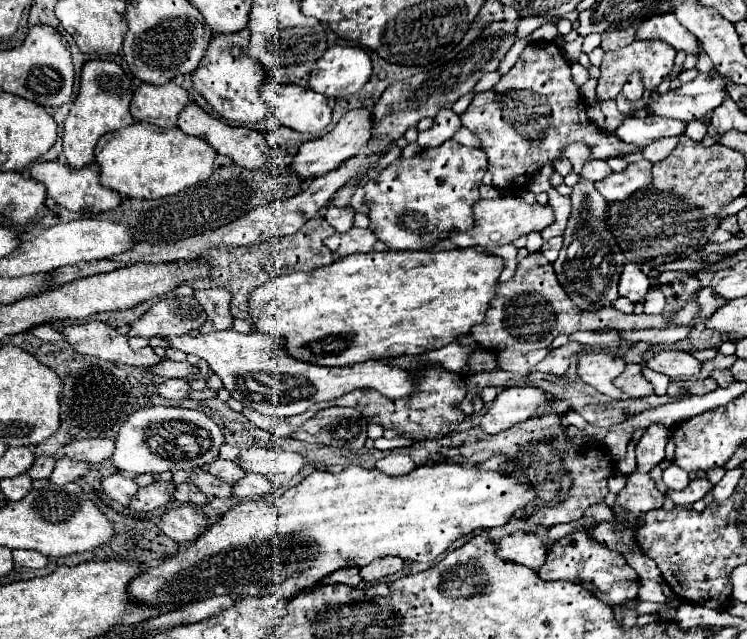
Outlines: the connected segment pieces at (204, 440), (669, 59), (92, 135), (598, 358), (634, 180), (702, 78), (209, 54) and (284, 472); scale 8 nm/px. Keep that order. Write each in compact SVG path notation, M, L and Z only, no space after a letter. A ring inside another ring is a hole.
M151 406L133 412L125 420L119 436L115 438L115 452L111 462L121 472L131 476L145 472L161 474L165 470L177 468L205 468L217 458L219 446L223 442L223 430L207 414L187 408Z
M635 40L629 46L623 46L623 48L605 52L603 62L601 62L601 76L599 76L599 84L597 84L597 96L599 96L599 100L615 98L621 92L623 84L627 82L627 78L633 72L639 72L641 74L641 80L643 80L645 90L651 90L651 88L659 86L667 78L667 74L671 72L675 54L677 52L669 44L663 44L661 40L651 40L651 42L639 42L639 40Z
M89 60L83 64L79 94L65 118L65 128L63 128L63 154L71 168L83 168L91 164L95 160L93 150L97 140L103 134L125 128L133 122L129 114L131 98L133 98L131 78L119 64L109 60Z
M589 352L587 356L579 356L577 372L579 378L591 384L601 394L611 398L621 398L621 390L613 386L613 378L625 370L625 362L619 356L603 354L603 352Z
M639 160L629 164L623 172L613 172L601 182L595 182L595 188L609 202L623 202L633 192L649 186L649 160Z
M699 72L695 80L679 86L677 90L669 90L657 100L651 100L649 110L651 114L671 116L683 122L697 120L723 102L729 82L731 78L721 72Z
M249 28L235 34L215 34L199 68L191 74L195 90L215 108L215 112L233 122L259 122L267 114L267 106L261 102L259 92L265 80L265 68L247 54ZM233 48L241 50L241 56L233 56Z
M271 448L243 450L237 462L247 472L257 472L267 476L273 484L289 482L295 474L299 474L299 470L303 470L309 464L305 456L285 450L271 450Z

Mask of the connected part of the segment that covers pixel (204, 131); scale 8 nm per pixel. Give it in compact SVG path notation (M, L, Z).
M189 104L183 108L183 112L179 114L179 128L185 132L185 134L191 134L191 136L199 136L199 138L205 138L219 154L223 156L231 156L233 162L237 166L243 166L243 168L259 168L271 154L271 148L265 140L265 136L257 130L249 130L249 128L235 128L235 126L229 126L225 122L221 122L219 118L207 114L203 108L199 108L197 104Z

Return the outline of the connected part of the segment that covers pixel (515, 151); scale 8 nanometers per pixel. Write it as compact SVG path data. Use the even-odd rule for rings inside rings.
M531 42L515 62L515 66L501 76L501 80L487 92L475 94L469 108L459 116L461 124L469 128L481 140L481 148L489 158L489 172L493 174L493 186L505 190L509 186L525 186L543 166L553 166L563 158L563 148L573 142L583 142L591 148L591 158L627 158L639 152L639 146L619 140L615 134L603 132L587 116L587 106L579 94L579 86L573 82L571 64L563 58L559 46L553 42Z

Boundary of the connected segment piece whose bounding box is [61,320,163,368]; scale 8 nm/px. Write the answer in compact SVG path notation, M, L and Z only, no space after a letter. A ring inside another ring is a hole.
M85 322L75 326L61 328L67 342L79 352L87 356L97 356L109 362L117 364L131 364L131 366L153 366L159 364L163 358L153 352L151 346L133 350L127 342L127 336L123 336L117 328L105 324L105 322Z

